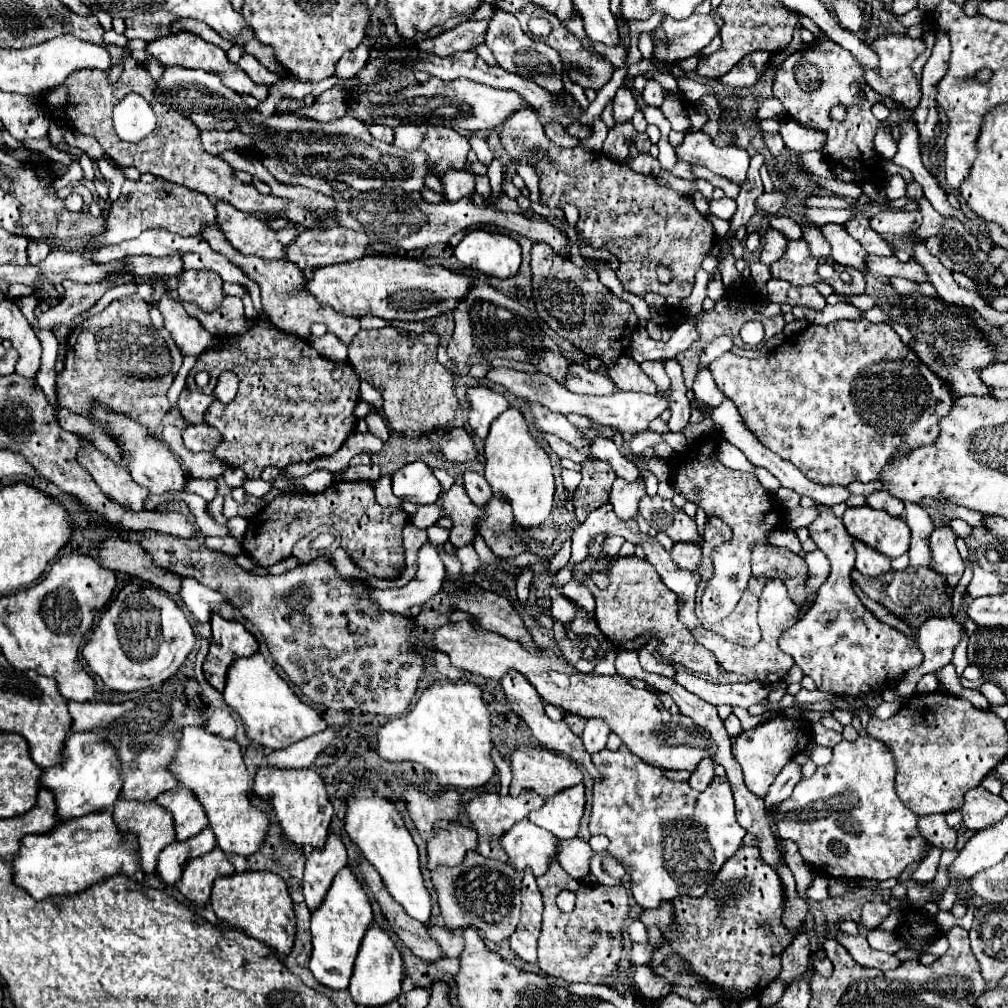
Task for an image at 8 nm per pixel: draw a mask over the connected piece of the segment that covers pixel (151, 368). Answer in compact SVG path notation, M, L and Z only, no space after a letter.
M139 295L119 297L71 331L65 367L57 377L59 401L77 415L87 415L91 403L97 401L151 429L171 411L167 387L173 383L181 363L183 355L171 333L151 323L149 305Z

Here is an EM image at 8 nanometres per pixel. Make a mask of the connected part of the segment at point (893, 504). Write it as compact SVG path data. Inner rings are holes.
M877 491L877 493L869 495L869 497L867 497L867 503L869 503L873 509L887 511L887 513L893 515L893 517L903 517L903 511L905 511L903 501L899 501L897 497L893 497L889 491Z

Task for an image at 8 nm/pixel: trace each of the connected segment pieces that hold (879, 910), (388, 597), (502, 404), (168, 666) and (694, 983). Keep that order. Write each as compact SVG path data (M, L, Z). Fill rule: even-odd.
M865 903L861 909L861 923L867 929L878 928L890 913L891 908L886 903L880 903L880 907L873 905L873 903Z
M425 541L417 551L417 573L405 587L375 589L369 587L367 595L381 611L409 615L413 605L425 605L433 595L437 595L447 577L445 565L441 561L441 545Z
M487 387L467 389L467 399L469 399L469 425L477 437L485 439L491 421L497 419L509 407L509 403L503 395Z
M125 585L101 615L83 657L101 681L121 693L159 685L173 677L195 647L195 633L179 605L151 585Z
M741 845L739 851L731 859L725 861L725 865L721 867L721 871L715 877L715 883L705 891L705 895L701 895L701 897L679 895L667 903L673 909L671 911L673 919L669 925L661 927L665 943L653 951L653 959L651 959L649 967L657 975L663 975L671 983L671 993L677 993L679 997L689 999L697 1005L701 1005L709 997L717 997L721 1001L727 999L727 1001L741 1003L741 1001L751 999L751 997L761 997L763 989L773 979L779 977L781 953L793 941L795 933L789 931L783 923L783 911L785 911L783 881L777 875L777 871L763 861L759 847ZM671 951L677 951L679 955L683 955L691 963L693 971L699 971L699 973L695 973L687 979L683 975L675 975L675 973L667 971L661 965L661 961L663 961L663 955L667 955Z

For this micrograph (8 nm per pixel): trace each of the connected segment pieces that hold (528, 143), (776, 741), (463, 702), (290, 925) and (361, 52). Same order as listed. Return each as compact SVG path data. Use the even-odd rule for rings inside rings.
M527 107L515 111L497 133L509 155L521 155L525 149L533 147L541 147L549 153L551 163L541 159L533 165L539 175L541 203L549 207L573 203L579 209L577 235L591 247L605 247L619 257L621 267L617 279L627 291L639 297L645 293L681 299L691 295L695 271L713 245L713 225L695 209L691 197L659 187L655 177L633 173L625 163L613 161L605 157L605 153L553 145L545 137L539 117ZM659 263L673 271L673 281L669 285L657 281L655 265Z
M773 717L765 723L759 723L753 729L743 731L733 743L733 757L743 767L745 785L749 787L749 791L753 791L757 797L765 797L767 789L769 789L771 781L777 777L779 769L783 769L783 765L791 757L801 753L809 745L809 741L811 741L811 725L805 723L803 719Z
M435 681L417 699L415 707L403 715L389 719L377 731L379 745L377 751L387 761L415 761L437 775L439 783L455 789L477 789L485 785L495 773L491 759L491 733L489 733L489 713L481 699L481 689L469 681Z
M245 871L245 873L235 873L233 877L221 877L213 885L211 907L221 923L239 929L247 937L253 937L269 945L279 955L291 953L295 943L297 921L291 895L287 891L285 881L279 875L271 871Z
M361 43L359 49L355 47L355 51L343 53L341 61L335 65L335 69L337 69L335 75L341 77L341 79L355 77L367 65L367 59L369 59L369 47L365 43Z

